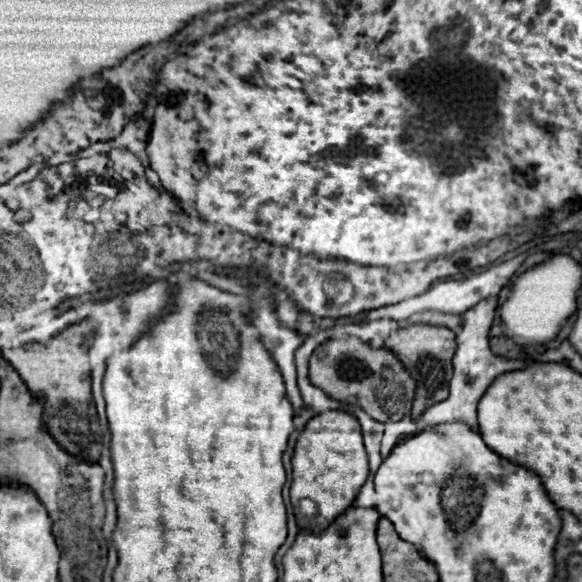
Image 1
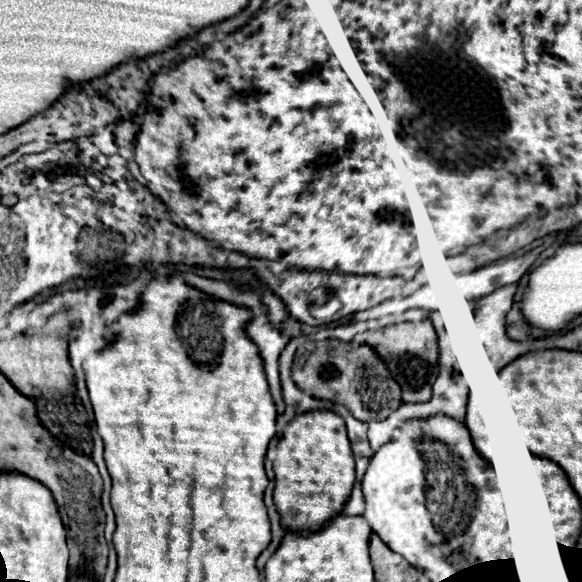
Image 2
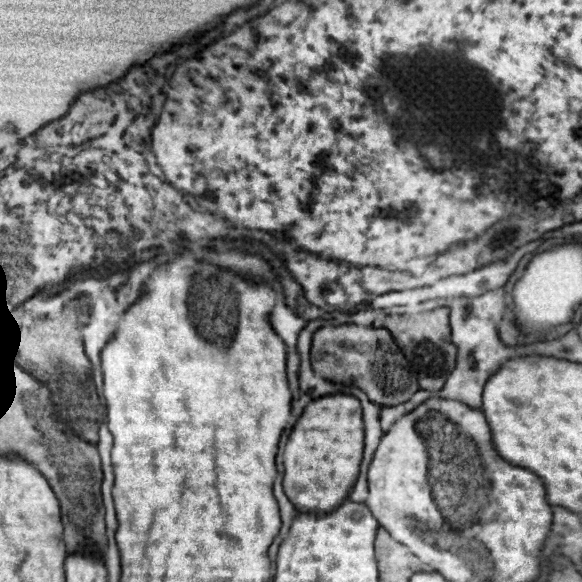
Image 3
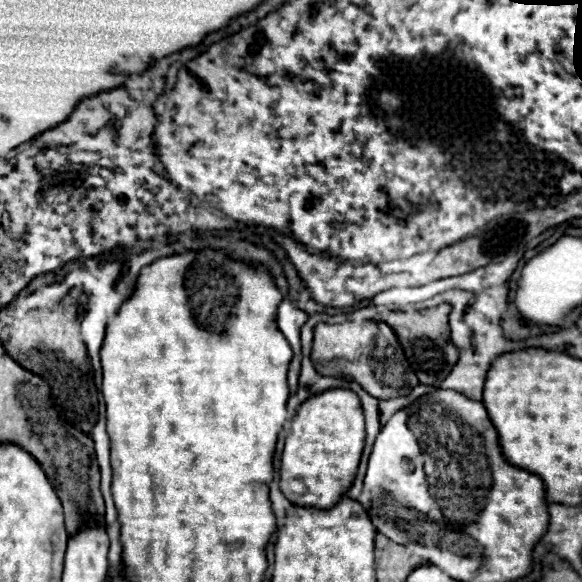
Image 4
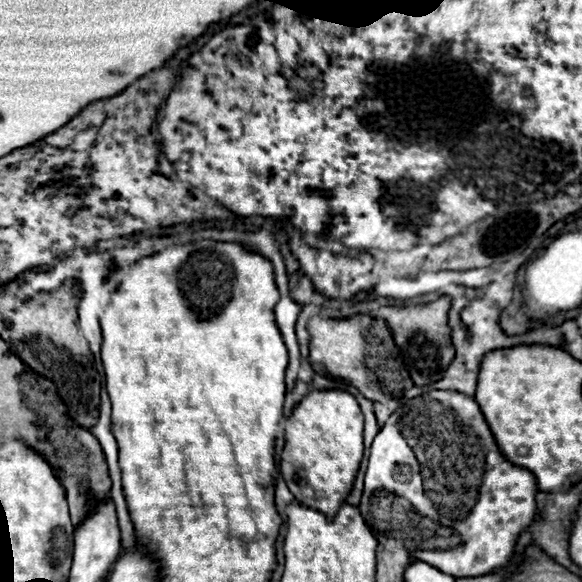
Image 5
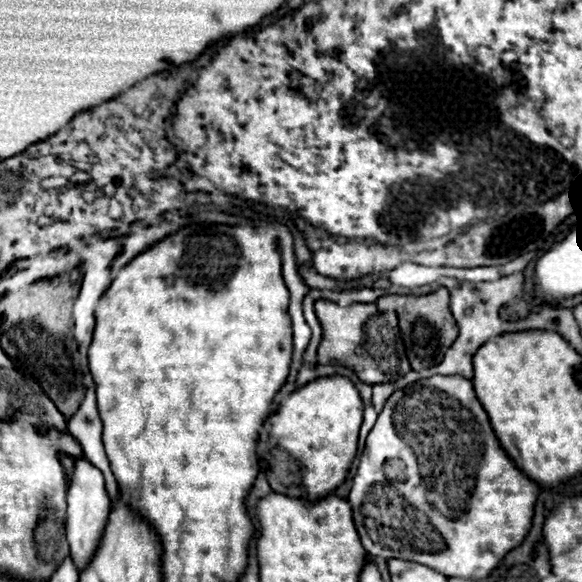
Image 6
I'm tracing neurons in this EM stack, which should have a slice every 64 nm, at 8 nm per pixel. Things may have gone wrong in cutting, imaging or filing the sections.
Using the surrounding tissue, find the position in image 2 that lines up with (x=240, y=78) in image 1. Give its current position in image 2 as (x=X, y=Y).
(x=227, y=94)

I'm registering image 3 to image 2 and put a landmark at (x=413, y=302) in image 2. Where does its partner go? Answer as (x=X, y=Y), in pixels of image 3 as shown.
(x=425, y=297)

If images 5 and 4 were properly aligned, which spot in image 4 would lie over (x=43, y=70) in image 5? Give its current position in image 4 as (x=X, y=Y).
(x=39, y=60)

